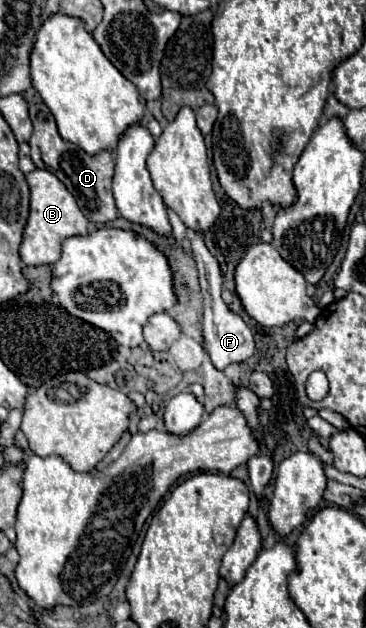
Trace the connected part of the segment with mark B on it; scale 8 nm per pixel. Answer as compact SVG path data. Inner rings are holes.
M37 168L27 174L27 184L31 190L31 208L29 208L27 226L23 230L23 242L19 248L21 262L25 266L55 264L61 256L61 242L71 236L85 236L89 222L81 214L69 190L51 172Z

